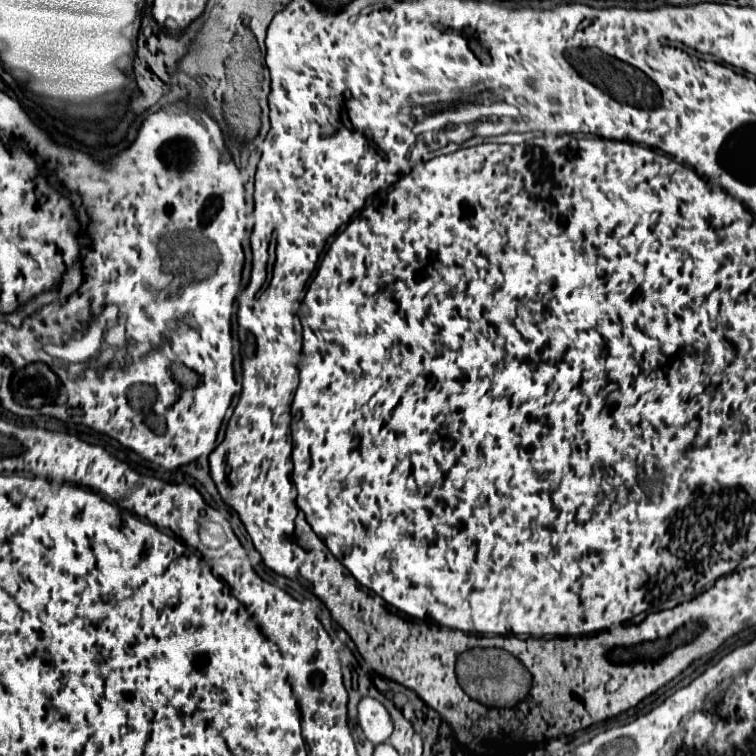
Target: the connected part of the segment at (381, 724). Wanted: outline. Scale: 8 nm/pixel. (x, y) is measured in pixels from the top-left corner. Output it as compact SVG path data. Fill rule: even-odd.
M363 698L359 702L359 726L375 746L387 742L393 734L393 720L385 706L375 698Z

